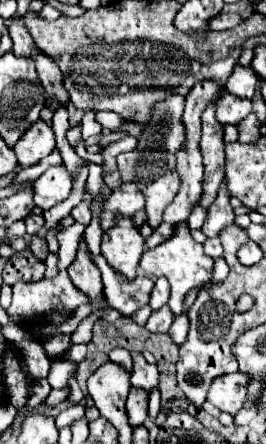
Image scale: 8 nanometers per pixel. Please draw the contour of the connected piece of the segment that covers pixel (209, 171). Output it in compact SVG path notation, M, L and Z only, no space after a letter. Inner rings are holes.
M216 101L204 109L202 117L202 157L204 157L204 187L202 187L202 207L210 207L216 199L216 191L224 181L224 129L220 127L216 115Z

